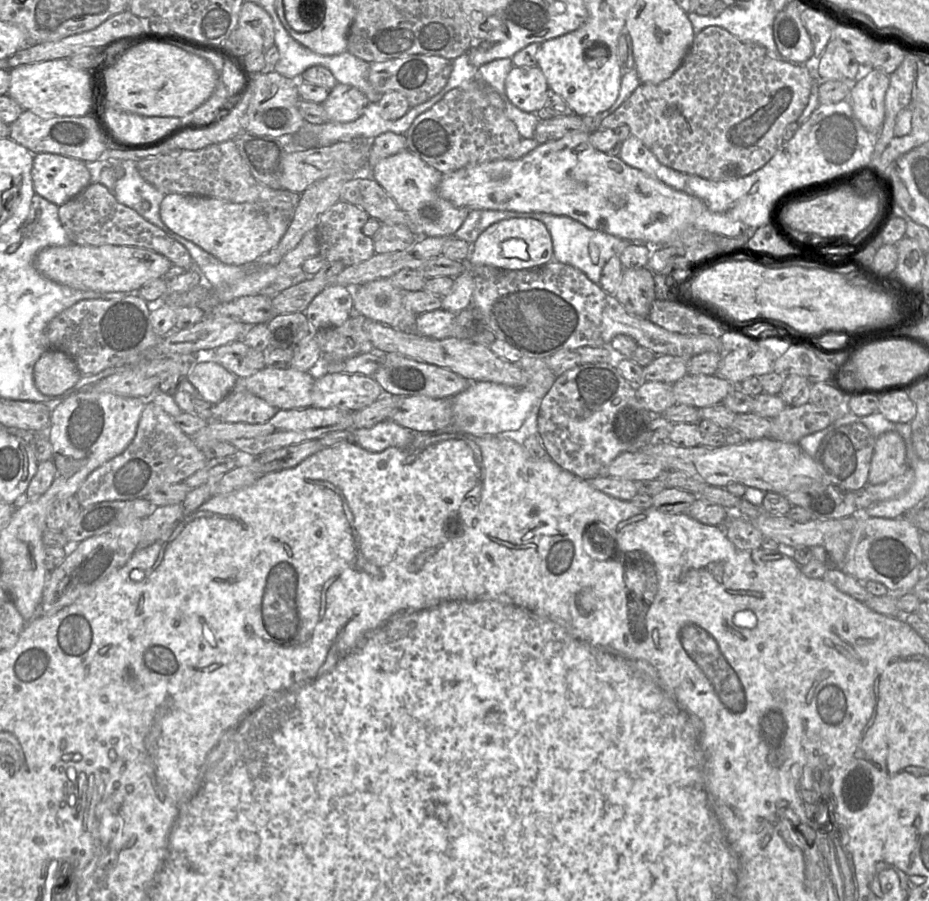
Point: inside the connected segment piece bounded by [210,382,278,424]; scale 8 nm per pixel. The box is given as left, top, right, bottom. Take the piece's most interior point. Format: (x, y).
(240, 406)

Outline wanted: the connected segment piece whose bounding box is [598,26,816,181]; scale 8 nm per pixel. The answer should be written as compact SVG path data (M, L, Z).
M709 26L695 35L695 38L679 68L668 79L657 84L640 84L631 95L610 115L605 117L598 130L615 129L627 125L631 135L637 137L656 156L663 165L687 174L693 174L713 181L729 181L747 176L766 165L784 143L783 134L786 127L796 122L805 109L816 75L811 65L795 64L787 60L771 58L765 47L744 42L719 26Z

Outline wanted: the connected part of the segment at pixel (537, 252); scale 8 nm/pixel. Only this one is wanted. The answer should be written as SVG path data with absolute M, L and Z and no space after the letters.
M532 218L500 220L486 228L471 245L466 266L488 265L505 270L522 270L542 266L553 260L553 246L546 226Z

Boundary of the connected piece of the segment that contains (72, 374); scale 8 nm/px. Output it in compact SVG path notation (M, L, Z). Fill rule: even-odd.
M47 349L33 369L34 383L46 396L59 397L75 386L81 377L75 362L64 352Z

